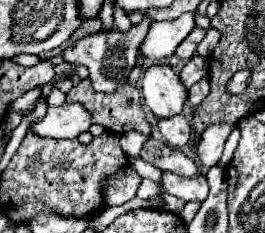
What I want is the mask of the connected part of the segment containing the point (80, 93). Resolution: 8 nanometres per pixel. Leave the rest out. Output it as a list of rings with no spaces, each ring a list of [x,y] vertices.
[[[84,79],[76,87],[72,87],[72,91],[66,95],[66,101],[68,103],[80,103],[80,105],[84,105],[84,109],[88,109],[92,113],[92,123],[102,125],[108,133],[126,135],[130,131],[138,131],[138,133],[150,137],[152,127],[146,121],[144,109],[140,105],[140,91],[138,91],[138,85],[136,83],[126,81],[120,89],[116,89],[116,93],[103,94],[94,91],[92,85],[90,85],[90,81]]]

